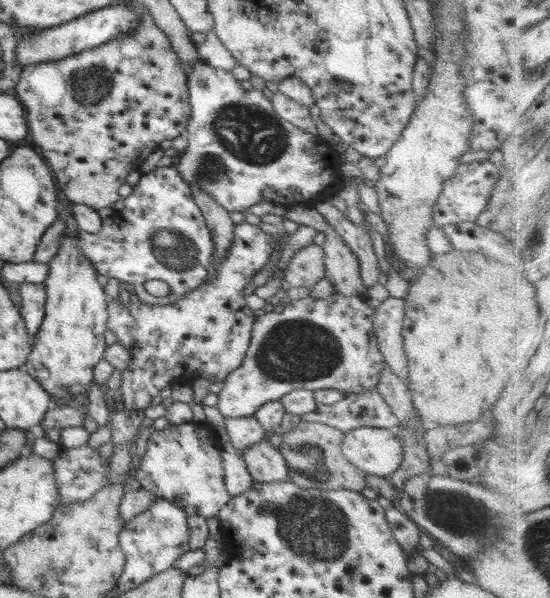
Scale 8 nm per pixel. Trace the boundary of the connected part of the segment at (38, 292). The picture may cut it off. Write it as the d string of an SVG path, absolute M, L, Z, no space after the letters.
M20 284L21 308L19 313L24 321L26 331L31 337L38 333L45 315L46 290L44 284Z

